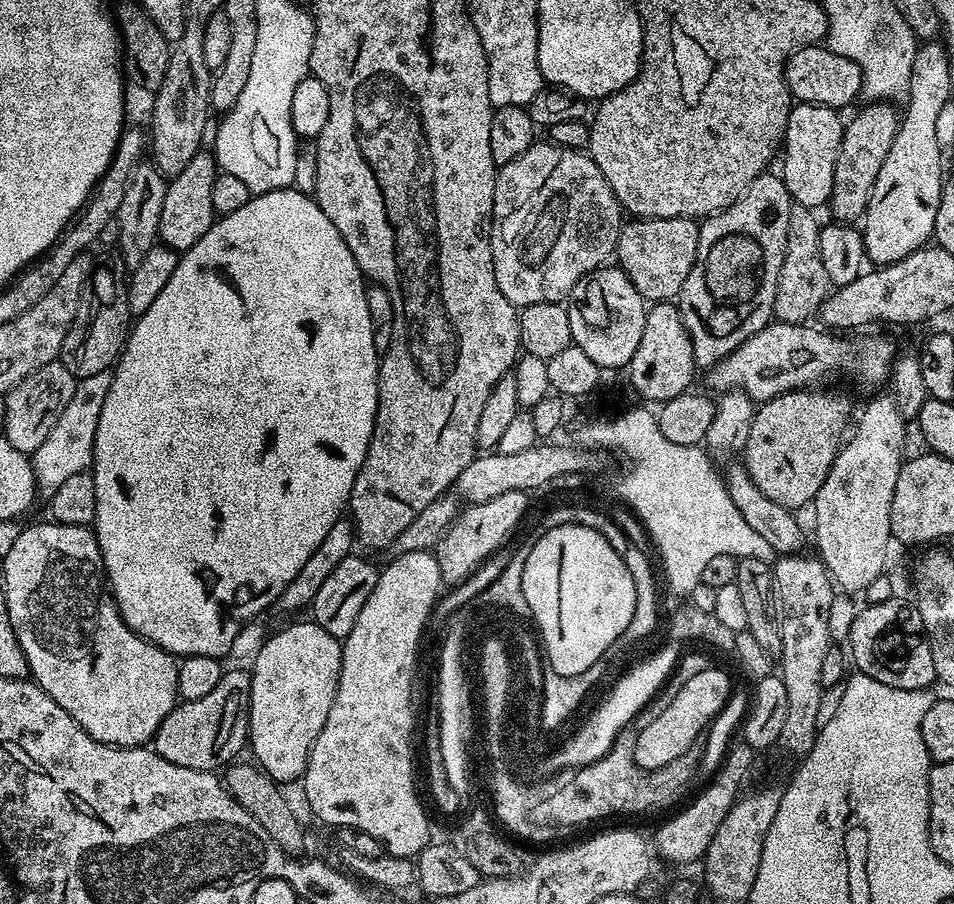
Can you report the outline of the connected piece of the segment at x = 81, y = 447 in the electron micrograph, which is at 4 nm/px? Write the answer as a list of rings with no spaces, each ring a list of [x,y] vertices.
[[[111,371],[102,374],[90,374],[90,378],[77,380],[76,389],[66,402],[54,430],[46,434],[46,442],[31,453],[32,469],[36,475],[37,485],[51,494],[71,478],[73,474],[82,474],[92,466],[92,447],[94,446],[94,430],[98,430],[98,414],[102,414],[102,402],[106,402],[106,393],[110,390]]]

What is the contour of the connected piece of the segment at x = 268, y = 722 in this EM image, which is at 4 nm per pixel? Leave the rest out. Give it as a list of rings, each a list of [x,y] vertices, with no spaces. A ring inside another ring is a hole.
[[[314,622],[308,624],[292,624],[289,628],[284,628],[281,632],[276,632],[264,645],[260,648],[260,653],[256,656],[256,661],[250,665],[252,674],[252,689],[250,690],[250,706],[248,707],[248,739],[250,741],[250,752],[254,757],[255,763],[263,768],[271,780],[279,782],[281,785],[288,786],[291,780],[299,781],[304,775],[306,766],[308,765],[308,755],[314,746],[314,742],[318,738],[318,734],[322,730],[322,726],[326,726],[326,717],[330,714],[330,706],[334,706],[334,694],[338,690],[338,678],[340,677],[340,667],[342,666],[342,644],[341,641],[335,640],[330,634],[326,634],[326,630],[322,630],[322,626],[318,626]]]

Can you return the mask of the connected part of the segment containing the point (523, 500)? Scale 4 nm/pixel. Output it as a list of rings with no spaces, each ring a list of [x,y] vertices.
[[[527,491],[498,494],[485,504],[468,504],[457,515],[456,520],[446,530],[446,534],[437,542],[434,555],[438,562],[440,579],[445,585],[455,586],[463,583],[476,571],[493,552],[503,549],[511,538],[512,531],[520,524],[520,519],[528,512]]]

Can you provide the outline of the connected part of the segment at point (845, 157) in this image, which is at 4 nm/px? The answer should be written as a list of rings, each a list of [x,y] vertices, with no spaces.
[[[873,101],[863,106],[864,108],[852,120],[849,119],[845,123],[842,145],[839,147],[838,159],[835,162],[835,184],[832,187],[828,208],[832,210],[831,217],[839,223],[853,223],[863,217],[873,184],[882,170],[899,128],[899,115],[891,103]]]

